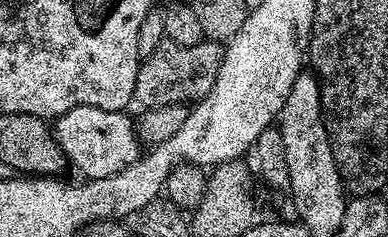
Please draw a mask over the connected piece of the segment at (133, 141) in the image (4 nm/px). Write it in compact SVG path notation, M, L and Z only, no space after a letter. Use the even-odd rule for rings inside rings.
M74 107L68 113L59 115L52 130L55 139L62 146L66 162L86 179L112 177L140 158L139 140L136 138L136 123L129 119L126 111L109 111L95 107Z

